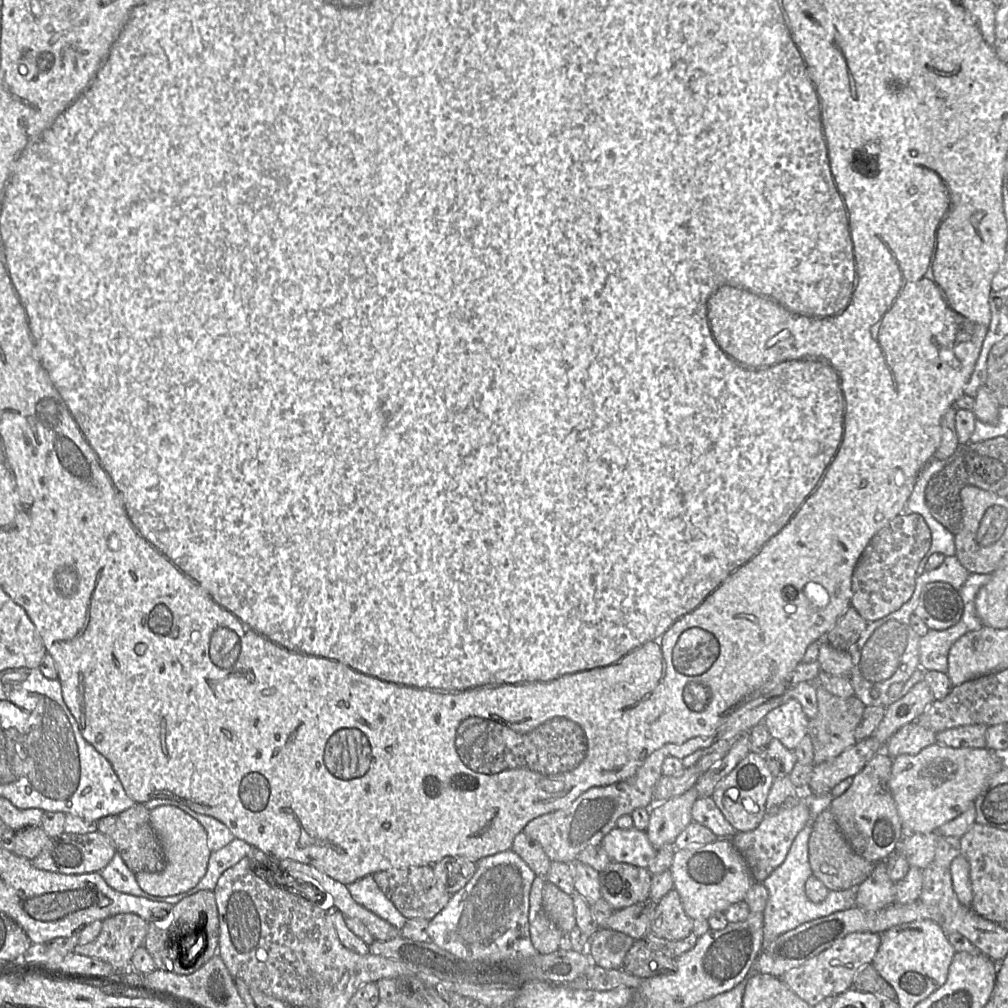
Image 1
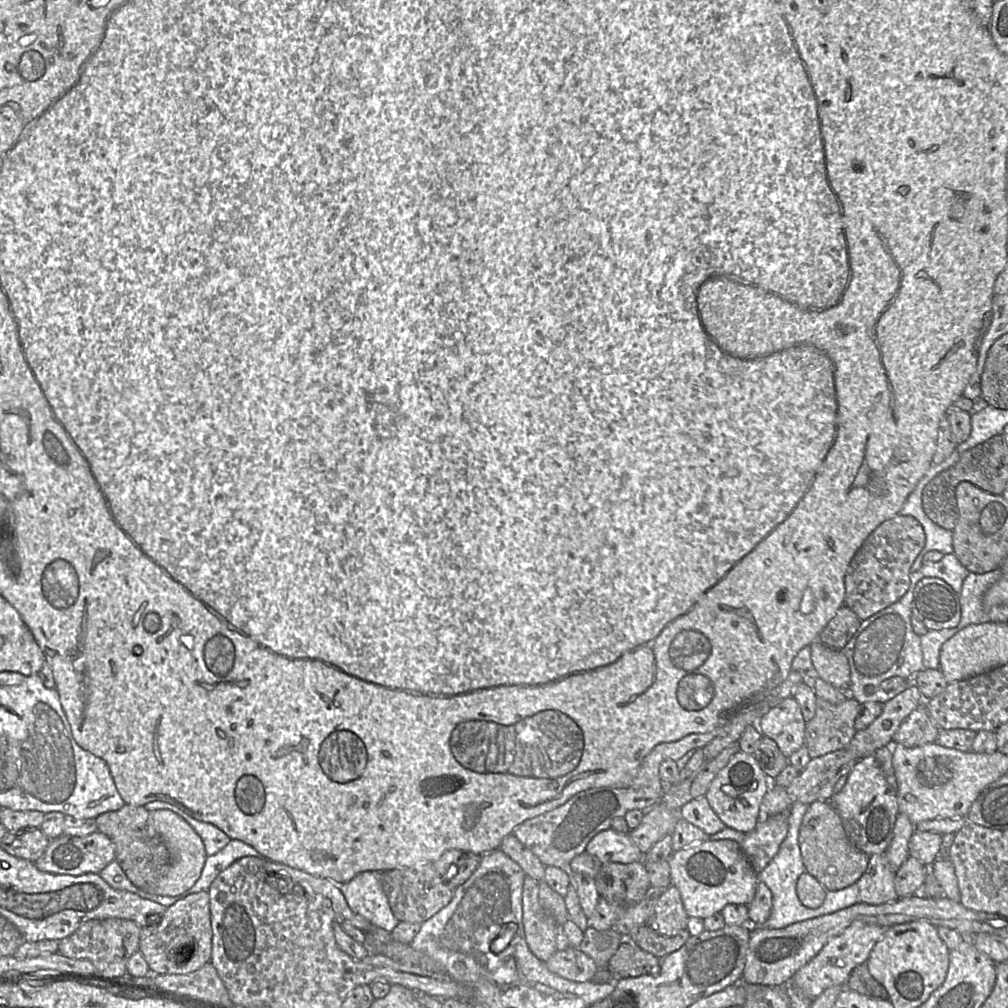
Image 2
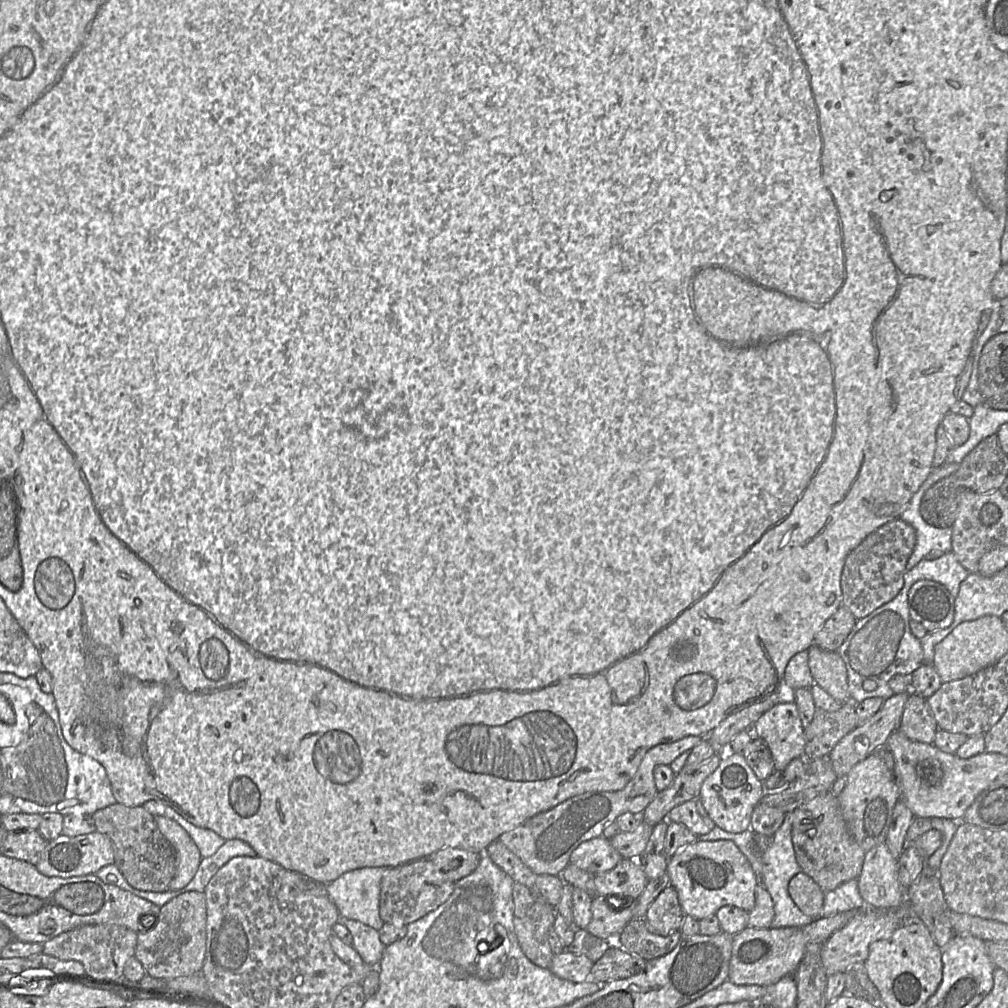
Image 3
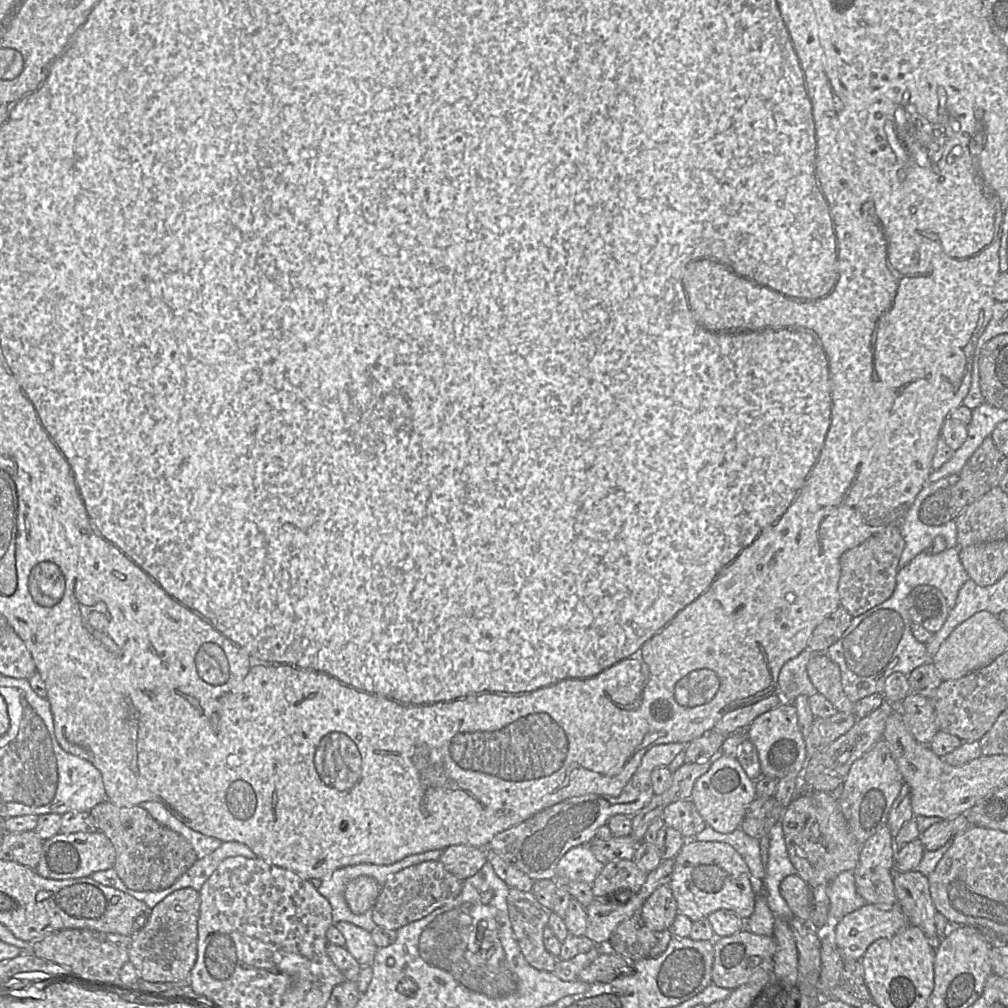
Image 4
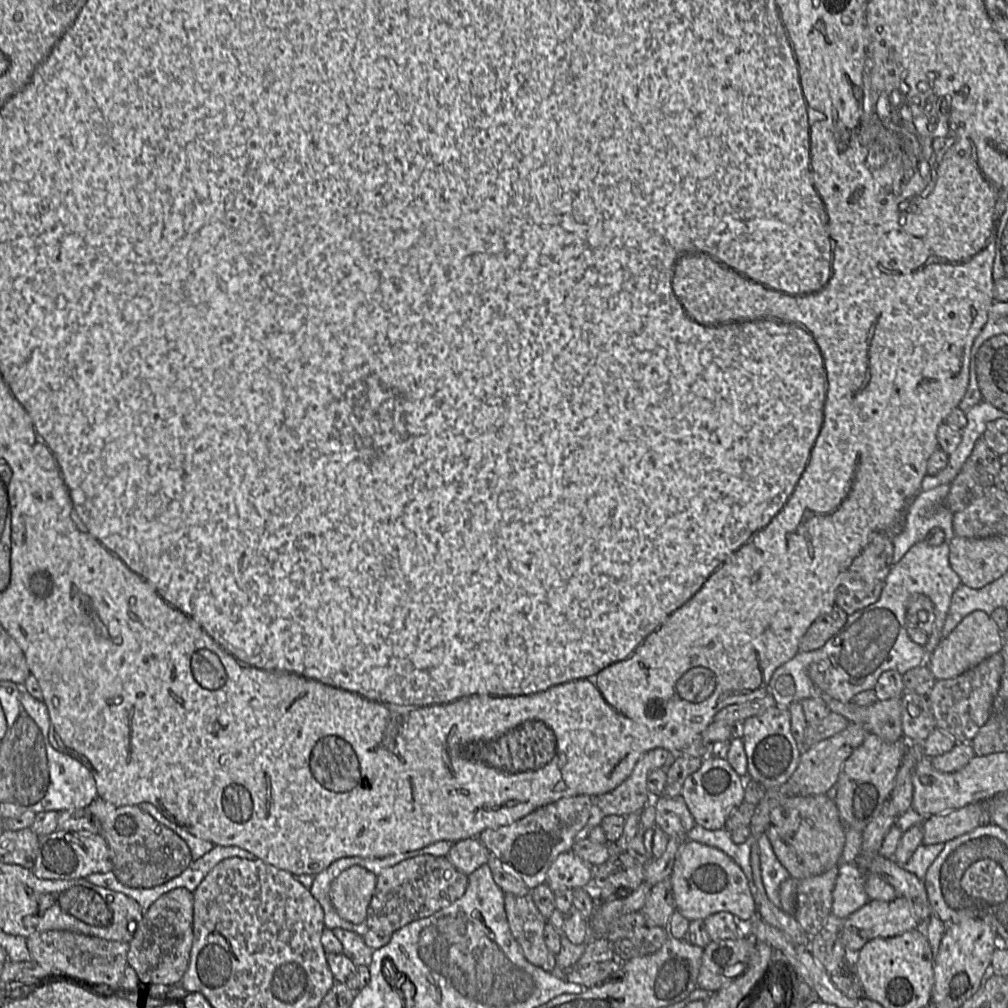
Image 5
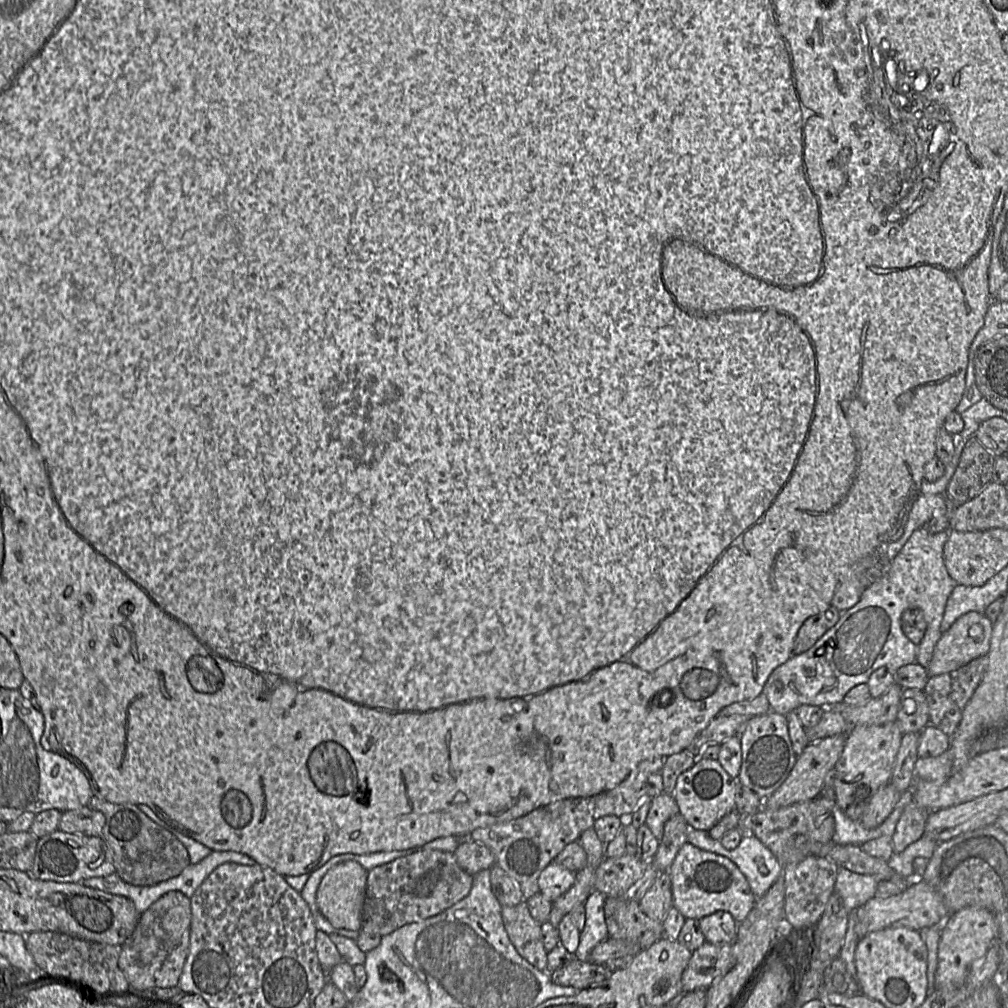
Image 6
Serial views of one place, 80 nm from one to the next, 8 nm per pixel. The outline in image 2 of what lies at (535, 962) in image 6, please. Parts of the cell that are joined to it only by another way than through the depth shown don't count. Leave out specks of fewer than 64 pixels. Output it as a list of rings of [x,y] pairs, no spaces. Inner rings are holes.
[[[526,876],[522,892],[523,927],[531,952],[546,962],[557,951],[557,923],[543,909],[539,901],[540,881]]]

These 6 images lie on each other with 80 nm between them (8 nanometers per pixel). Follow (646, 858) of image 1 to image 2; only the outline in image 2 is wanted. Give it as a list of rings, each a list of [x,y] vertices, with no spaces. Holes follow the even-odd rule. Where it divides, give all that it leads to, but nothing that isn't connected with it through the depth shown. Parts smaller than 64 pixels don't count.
[[[612,829],[594,836],[587,844],[585,852],[598,858],[602,864],[641,862],[644,857],[643,852],[633,843],[628,833],[618,833]]]

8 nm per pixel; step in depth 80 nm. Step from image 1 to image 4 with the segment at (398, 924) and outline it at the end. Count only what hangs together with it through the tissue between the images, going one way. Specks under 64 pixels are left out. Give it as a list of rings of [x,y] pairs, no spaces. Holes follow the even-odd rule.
[[[429,850],[426,852],[418,853],[418,854],[412,854],[409,855],[393,864],[390,865],[376,865],[376,864],[356,864],[351,866],[345,866],[339,869],[336,869],[333,871],[328,877],[320,880],[317,882],[317,890],[318,892],[325,897],[332,908],[332,921],[333,924],[338,922],[349,922],[351,924],[354,924],[358,927],[363,928],[364,930],[367,930],[368,932],[371,932],[373,929],[377,927],[377,925],[372,920],[372,909],[368,909],[363,914],[354,914],[348,907],[346,900],[345,900],[345,889],[347,884],[354,878],[358,876],[369,876],[372,877],[377,881],[377,883],[382,887],[389,877],[389,875],[394,874],[406,867],[409,867],[411,865],[415,865],[418,863],[421,863],[423,861],[433,861],[438,860],[440,855],[442,853],[442,850]]]

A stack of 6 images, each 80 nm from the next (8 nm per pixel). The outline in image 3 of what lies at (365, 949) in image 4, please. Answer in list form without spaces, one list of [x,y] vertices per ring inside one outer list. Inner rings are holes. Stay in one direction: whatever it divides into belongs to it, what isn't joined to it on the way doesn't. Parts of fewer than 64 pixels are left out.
[[[339,919],[339,923],[345,925],[352,935],[352,946],[358,952],[363,962],[367,965],[377,967],[385,945],[379,938],[378,930],[355,920]]]

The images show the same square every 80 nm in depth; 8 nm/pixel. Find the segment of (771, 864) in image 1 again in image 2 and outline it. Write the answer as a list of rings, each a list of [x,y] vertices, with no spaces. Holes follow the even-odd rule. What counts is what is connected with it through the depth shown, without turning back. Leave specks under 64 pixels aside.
[[[770,820],[765,823],[758,822],[751,832],[745,834],[740,847],[756,873],[759,874],[775,857],[787,836],[787,832],[787,820]]]

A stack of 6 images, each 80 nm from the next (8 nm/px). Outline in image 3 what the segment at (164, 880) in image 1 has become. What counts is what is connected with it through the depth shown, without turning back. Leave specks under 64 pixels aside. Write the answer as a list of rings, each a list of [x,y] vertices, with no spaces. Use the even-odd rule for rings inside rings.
[[[155,816],[155,822],[177,853],[177,870],[169,884],[169,891],[187,886],[195,876],[202,856],[189,834],[175,821],[165,816]]]

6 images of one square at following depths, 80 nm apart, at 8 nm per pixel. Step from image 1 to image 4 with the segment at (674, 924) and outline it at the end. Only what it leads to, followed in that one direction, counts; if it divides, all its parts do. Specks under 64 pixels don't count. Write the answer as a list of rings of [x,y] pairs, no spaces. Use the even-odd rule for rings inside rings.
[[[659,886],[644,902],[639,914],[653,931],[669,930],[678,914],[671,887]]]

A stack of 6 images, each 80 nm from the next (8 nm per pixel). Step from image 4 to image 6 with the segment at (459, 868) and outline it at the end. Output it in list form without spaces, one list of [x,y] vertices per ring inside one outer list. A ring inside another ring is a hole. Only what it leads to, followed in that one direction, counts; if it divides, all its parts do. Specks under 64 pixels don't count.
[[[469,838],[462,839],[453,854],[458,865],[472,876],[495,864],[495,856],[491,850]]]

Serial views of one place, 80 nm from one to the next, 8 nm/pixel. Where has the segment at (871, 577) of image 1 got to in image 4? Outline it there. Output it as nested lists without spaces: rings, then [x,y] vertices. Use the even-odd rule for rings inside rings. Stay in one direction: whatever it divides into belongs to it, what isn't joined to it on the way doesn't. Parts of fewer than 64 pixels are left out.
[[[892,526],[873,535],[841,556],[841,576],[838,586],[840,605],[852,617],[867,612],[892,596],[904,547],[905,541],[900,533],[900,526]]]

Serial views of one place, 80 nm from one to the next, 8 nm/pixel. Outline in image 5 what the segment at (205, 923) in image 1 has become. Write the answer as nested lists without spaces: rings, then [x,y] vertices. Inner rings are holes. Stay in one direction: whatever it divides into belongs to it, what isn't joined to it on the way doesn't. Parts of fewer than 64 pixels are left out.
[[[186,888],[159,897],[144,912],[127,954],[127,963],[145,985],[179,985],[188,968],[193,943],[194,895]]]

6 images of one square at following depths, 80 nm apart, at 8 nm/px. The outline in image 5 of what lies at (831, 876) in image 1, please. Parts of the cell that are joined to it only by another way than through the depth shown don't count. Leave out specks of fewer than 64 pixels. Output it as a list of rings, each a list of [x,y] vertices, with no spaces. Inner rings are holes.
[[[826,795],[779,799],[770,812],[765,835],[781,864],[796,880],[820,875],[834,866],[839,867],[846,841],[845,826],[835,802]]]

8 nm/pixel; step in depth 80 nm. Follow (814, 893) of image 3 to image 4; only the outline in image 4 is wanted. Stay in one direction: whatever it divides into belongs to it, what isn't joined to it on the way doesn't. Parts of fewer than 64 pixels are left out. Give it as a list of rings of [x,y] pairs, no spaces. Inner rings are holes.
[[[798,874],[787,876],[780,885],[780,893],[796,918],[806,921],[813,911],[813,889]]]

